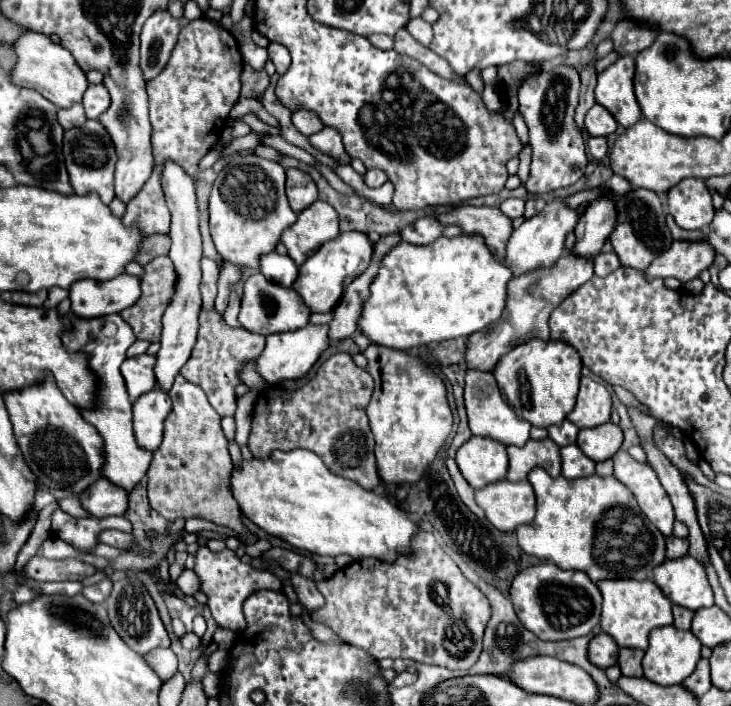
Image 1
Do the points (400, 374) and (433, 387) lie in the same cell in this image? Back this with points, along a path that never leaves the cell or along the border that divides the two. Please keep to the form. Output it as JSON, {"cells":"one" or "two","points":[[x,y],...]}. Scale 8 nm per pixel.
{"cells":"one","points":[[410,389]]}

